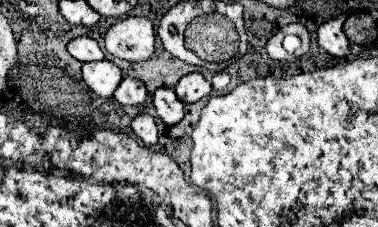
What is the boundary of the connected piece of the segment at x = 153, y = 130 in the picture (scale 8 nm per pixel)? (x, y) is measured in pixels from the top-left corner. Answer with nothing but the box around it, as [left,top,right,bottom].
[131,114,159,146]

